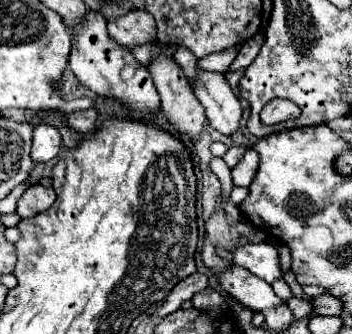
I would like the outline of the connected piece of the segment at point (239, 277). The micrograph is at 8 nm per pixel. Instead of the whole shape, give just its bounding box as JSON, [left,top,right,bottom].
[219,266,283,314]

